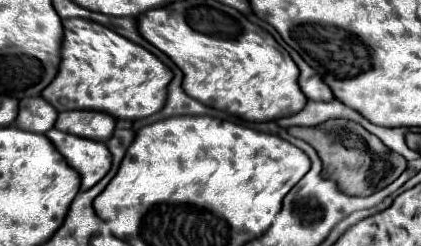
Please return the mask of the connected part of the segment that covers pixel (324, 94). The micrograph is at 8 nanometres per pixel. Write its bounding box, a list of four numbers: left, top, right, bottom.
[293,58,335,102]

